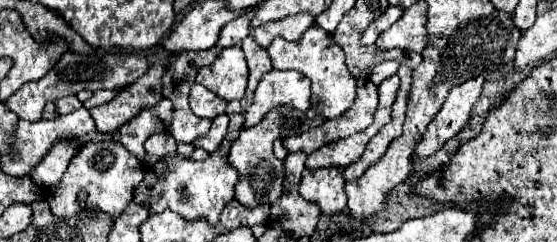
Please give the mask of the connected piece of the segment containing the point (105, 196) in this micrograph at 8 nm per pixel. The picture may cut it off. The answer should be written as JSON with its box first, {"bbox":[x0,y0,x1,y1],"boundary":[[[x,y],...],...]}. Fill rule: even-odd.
{"bbox":[46,141,146,219],"boundary":[[[98,141],[98,143],[88,143],[80,147],[80,153],[76,153],[64,171],[62,179],[58,185],[49,190],[46,201],[54,215],[58,217],[74,217],[80,215],[86,207],[98,207],[100,211],[106,211],[114,219],[124,211],[124,207],[132,201],[134,187],[144,179],[146,171],[140,165],[140,161],[128,153],[126,147],[122,147],[116,141]],[[80,189],[86,189],[90,193],[86,207],[78,207],[76,195]]]}

